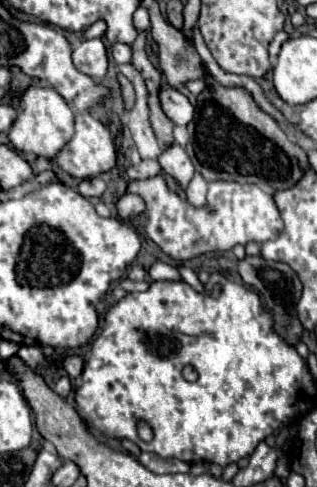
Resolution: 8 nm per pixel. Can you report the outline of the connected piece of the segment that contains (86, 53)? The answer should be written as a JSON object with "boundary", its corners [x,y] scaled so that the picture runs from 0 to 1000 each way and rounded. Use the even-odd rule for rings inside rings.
{"boundary":[[[281,80],[262,84],[237,105],[230,105],[230,133],[293,158],[293,162],[325,162],[338,150],[338,101],[319,80]]]}

